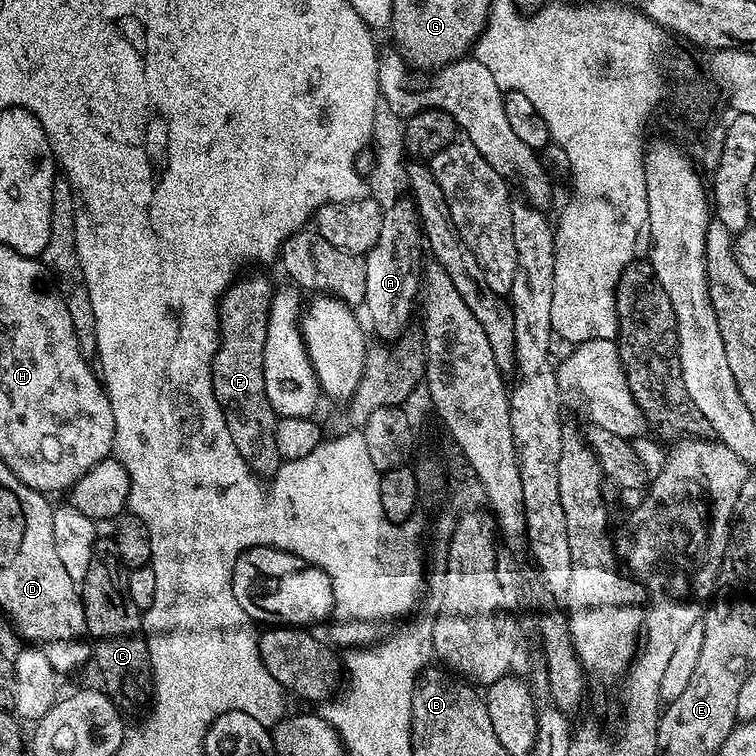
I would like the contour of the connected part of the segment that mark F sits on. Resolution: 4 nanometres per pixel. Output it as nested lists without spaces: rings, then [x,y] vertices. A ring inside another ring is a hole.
[[[243,276],[233,280],[220,297],[220,345],[212,359],[212,389],[238,454],[257,476],[271,478],[282,467],[282,461],[274,438],[278,417],[270,406],[270,398],[266,398],[262,354],[266,350],[266,322],[274,284],[264,276]]]

